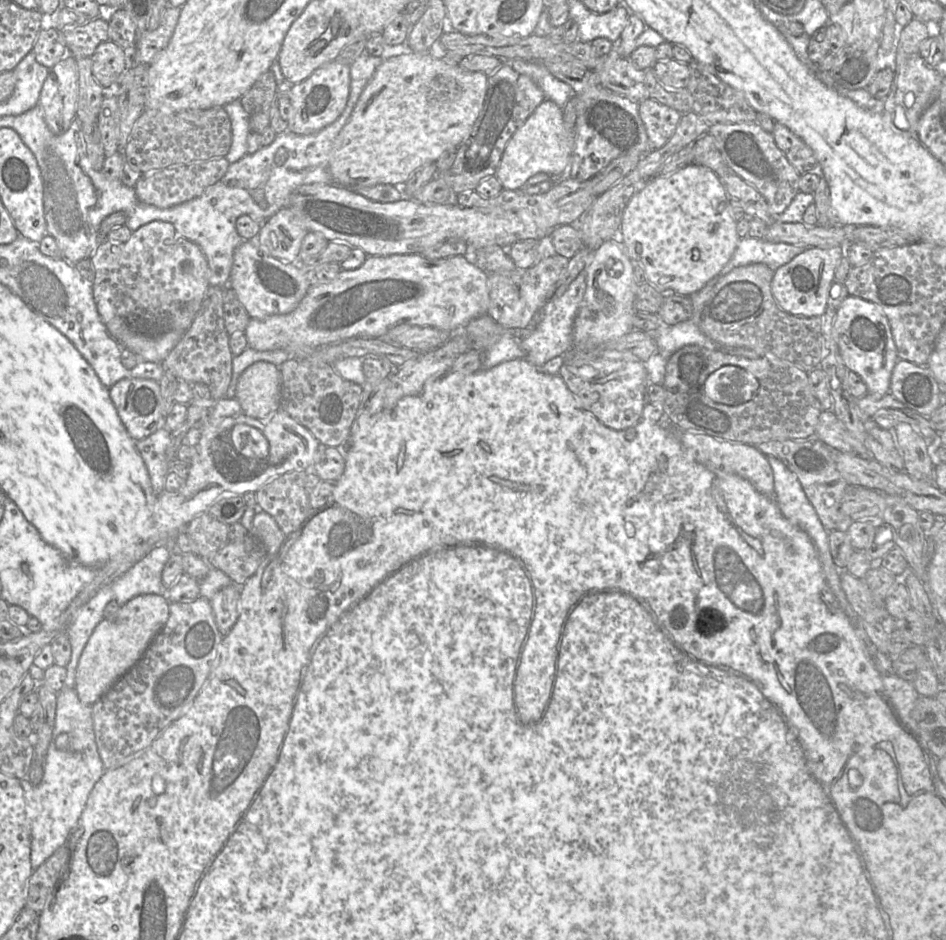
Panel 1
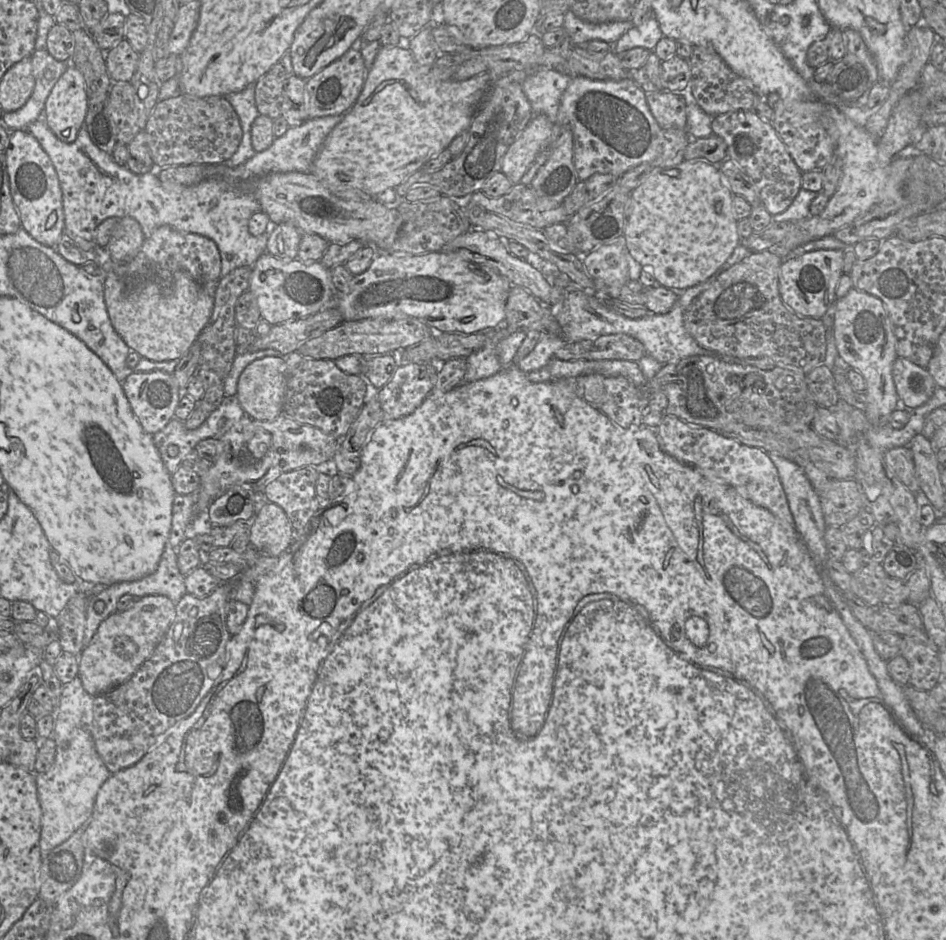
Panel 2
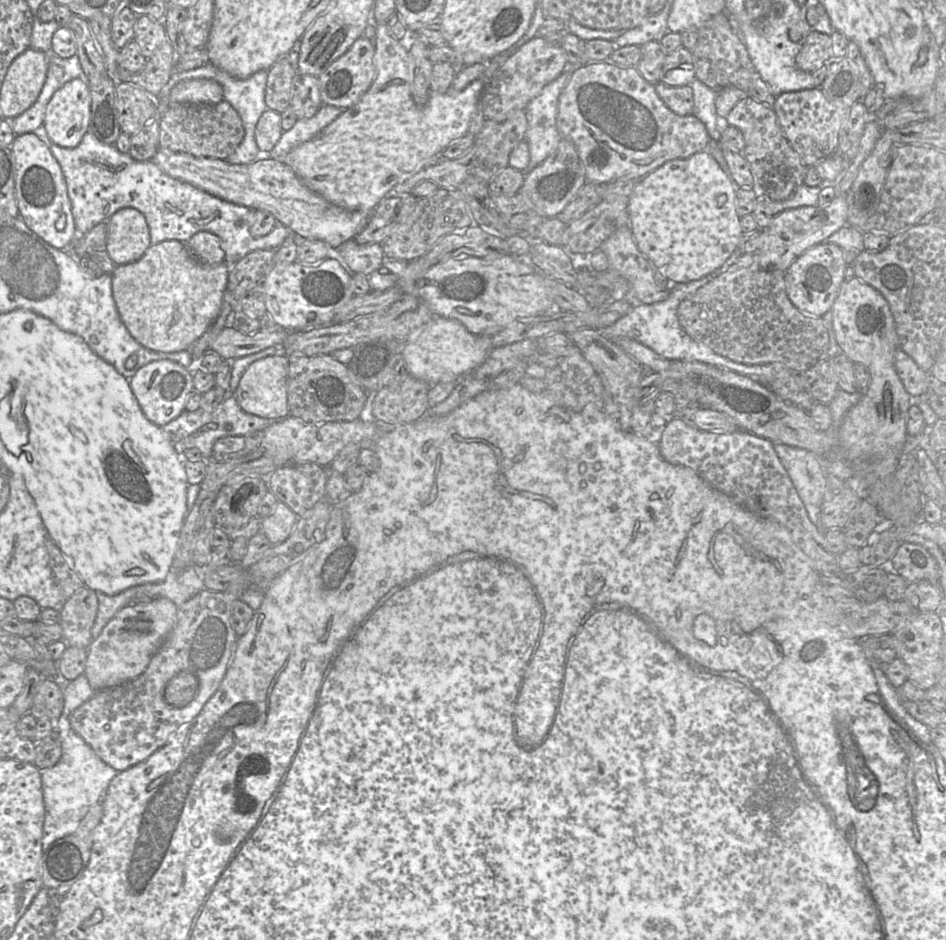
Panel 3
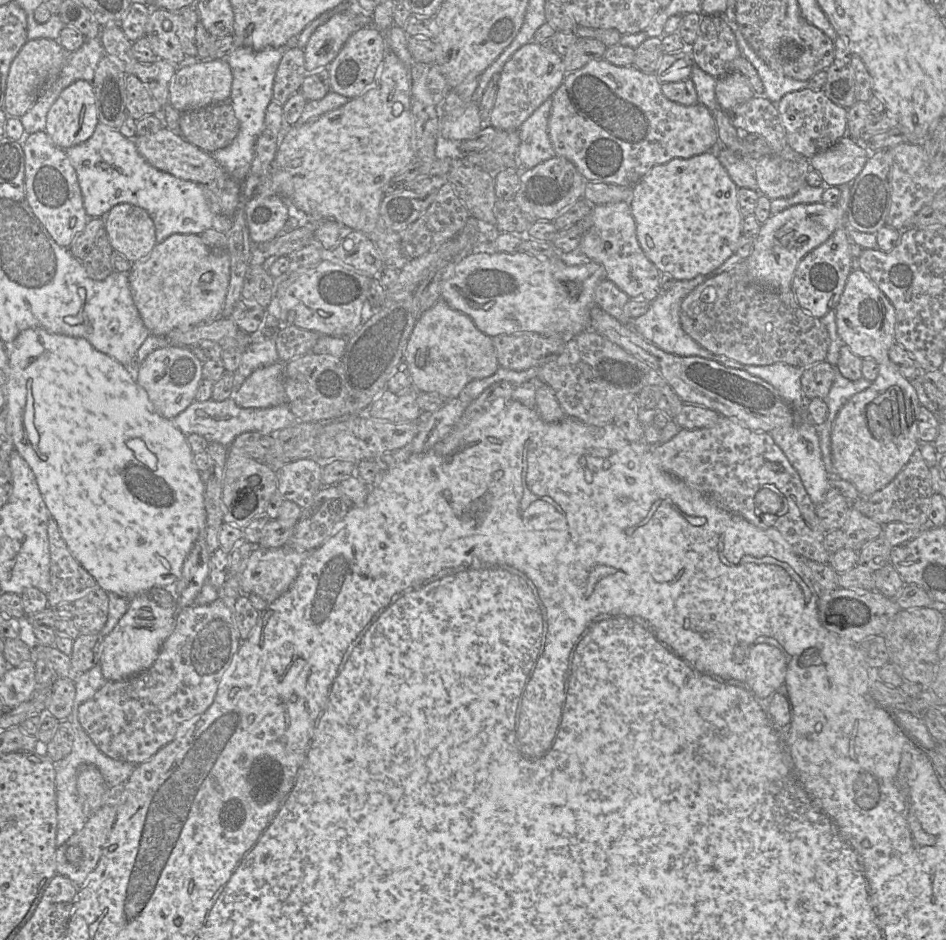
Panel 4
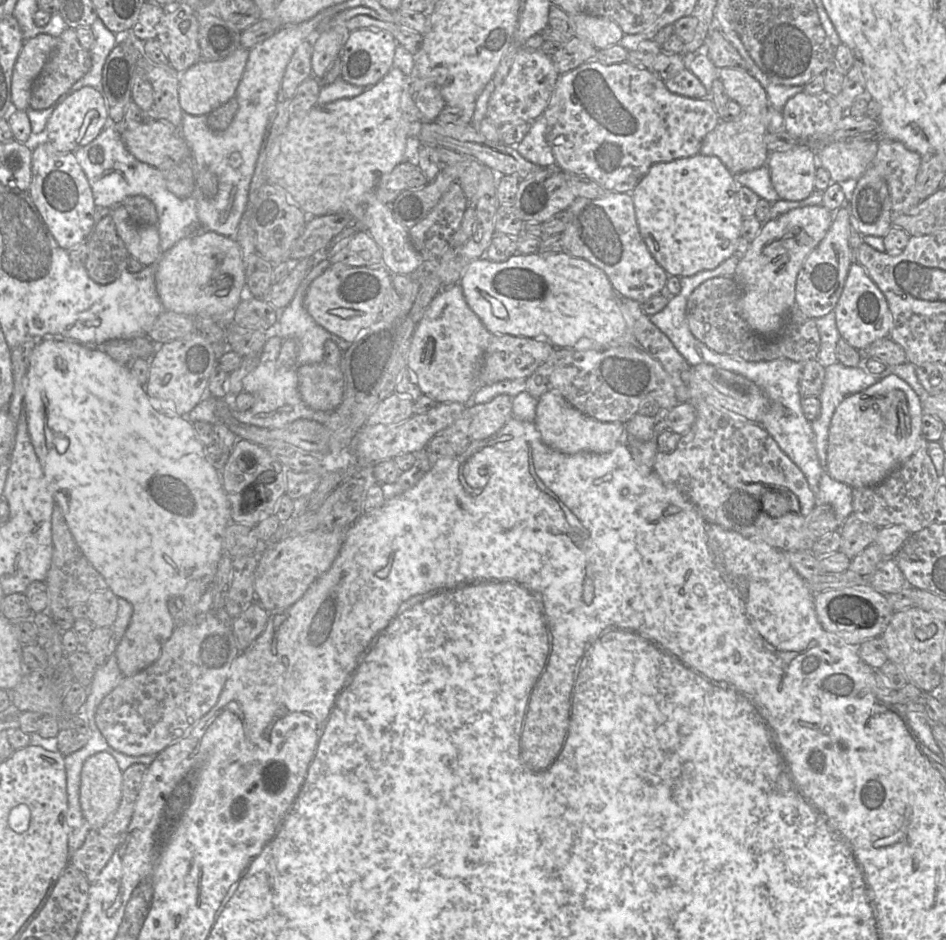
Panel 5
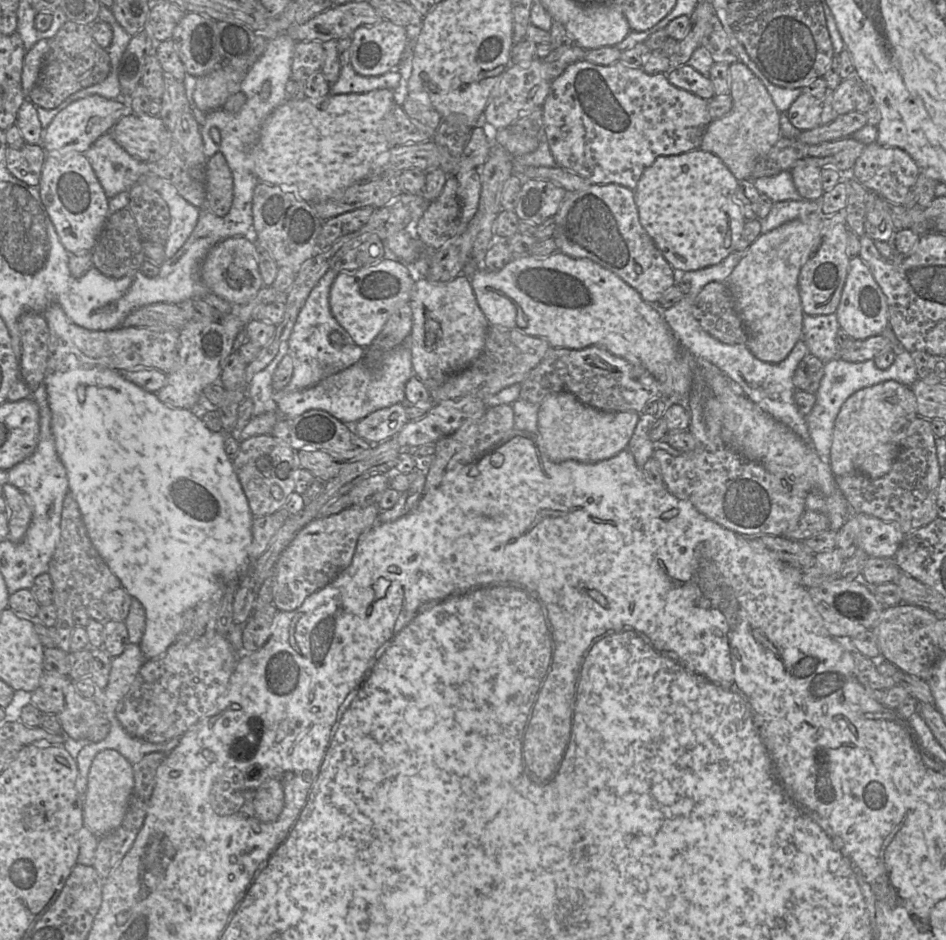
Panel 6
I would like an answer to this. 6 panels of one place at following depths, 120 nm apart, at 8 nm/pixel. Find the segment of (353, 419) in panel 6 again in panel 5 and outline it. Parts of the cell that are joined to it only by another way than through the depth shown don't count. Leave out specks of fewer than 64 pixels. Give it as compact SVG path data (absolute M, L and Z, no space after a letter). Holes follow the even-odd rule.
M272 336L267 338L259 356L260 360L254 370L252 370L243 379L243 391L252 394L256 401L254 405L246 411L238 411L233 407L232 400L232 414L239 422L249 425L254 425L262 428L283 428L297 419L319 420L321 424L332 418L333 411L319 411L308 407L300 397L298 391L298 378L296 367L283 368L278 365L278 356L281 348L282 338L279 336Z

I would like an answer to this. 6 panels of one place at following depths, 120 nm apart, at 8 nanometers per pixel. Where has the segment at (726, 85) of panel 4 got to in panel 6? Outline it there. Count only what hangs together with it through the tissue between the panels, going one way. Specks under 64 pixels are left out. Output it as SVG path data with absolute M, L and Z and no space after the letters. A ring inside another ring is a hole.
M742 62L729 66L730 95L733 100L731 111L714 119L707 126L700 143L700 149L718 156L740 181L750 179L751 173L781 136L780 112L775 106L763 83Z

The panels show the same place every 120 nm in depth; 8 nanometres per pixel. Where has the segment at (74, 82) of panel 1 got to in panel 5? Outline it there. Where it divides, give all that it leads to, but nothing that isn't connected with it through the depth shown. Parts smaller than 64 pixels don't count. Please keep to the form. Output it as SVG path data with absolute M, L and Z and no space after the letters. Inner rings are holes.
M85 86L72 93L54 109L47 121L45 134L39 139L48 141L60 153L74 153L94 140L110 122L102 93L93 87Z

